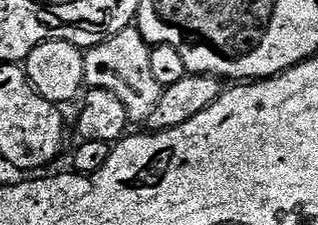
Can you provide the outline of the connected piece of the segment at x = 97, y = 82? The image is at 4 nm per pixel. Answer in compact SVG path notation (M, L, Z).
M135 26L126 28L122 33L112 36L97 47L89 47L84 51L84 82L89 88L106 89L126 105L129 124L145 122L158 105L161 87L154 81L154 73L150 73L150 53L152 47L141 37Z

